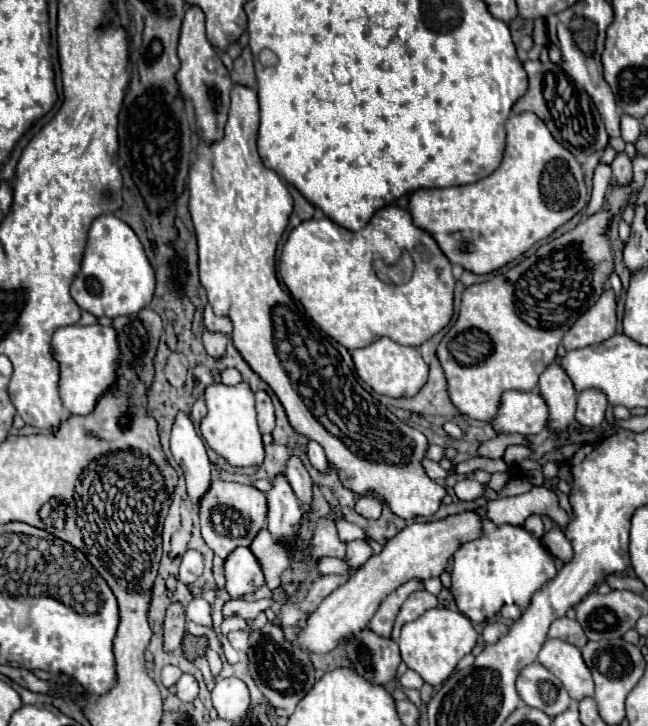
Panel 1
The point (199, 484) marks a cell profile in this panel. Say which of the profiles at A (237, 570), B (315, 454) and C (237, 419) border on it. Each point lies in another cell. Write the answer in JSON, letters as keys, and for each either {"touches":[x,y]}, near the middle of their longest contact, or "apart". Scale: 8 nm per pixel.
{"A":"apart","B":"apart","C":{"touches":[201,437]}}

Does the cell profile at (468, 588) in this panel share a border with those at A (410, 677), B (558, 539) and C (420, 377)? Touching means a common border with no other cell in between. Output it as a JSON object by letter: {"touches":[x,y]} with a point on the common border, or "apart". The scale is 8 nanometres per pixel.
{"A":"apart","B":{"touches":[549,551]},"C":"apart"}

